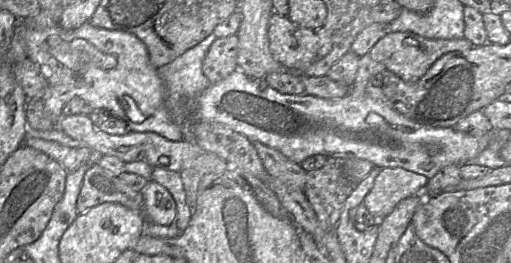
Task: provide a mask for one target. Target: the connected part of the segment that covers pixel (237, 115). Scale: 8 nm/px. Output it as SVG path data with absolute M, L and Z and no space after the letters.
M368 52L359 58L356 79L349 94L338 99L324 99L313 95L283 94L263 84L262 80L249 78L236 69L222 81L211 84L196 100L196 117L200 120L220 123L252 141L259 141L279 150L291 161L301 164L315 154L325 156L349 156L365 159L380 168L400 167L427 177L429 180L447 165L468 163L485 150L492 142L494 134L474 136L452 127L433 127L420 124L396 111L374 85L374 78L385 67L372 60Z

